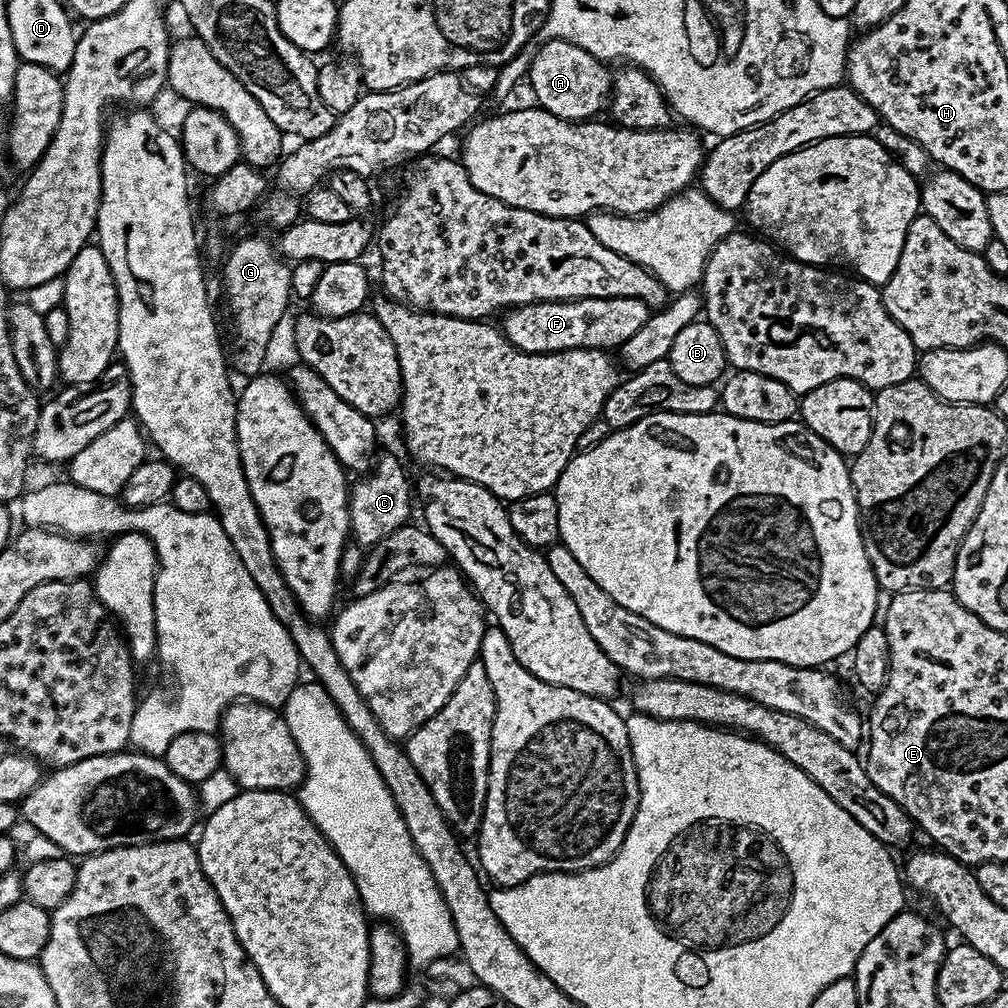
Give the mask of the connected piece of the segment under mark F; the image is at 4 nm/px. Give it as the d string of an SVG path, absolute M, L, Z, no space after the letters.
M582 298L581 300L547 300L546 302L538 302L537 304L518 304L503 313L504 324L502 323L502 331L507 340L512 343L515 348L523 352L561 352L562 350L574 350L575 348L598 348L601 350L616 350L621 344L626 342L626 338L634 338L637 330L642 330L642 326L648 320L650 309L646 307L640 300L634 298Z

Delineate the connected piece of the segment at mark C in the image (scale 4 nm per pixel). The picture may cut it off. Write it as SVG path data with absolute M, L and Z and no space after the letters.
M382 452L371 461L370 470L353 479L348 489L348 530L351 539L364 550L372 548L382 538L386 538L386 534L394 534L394 530L413 519L413 481L412 484L408 481L408 476L394 453Z

